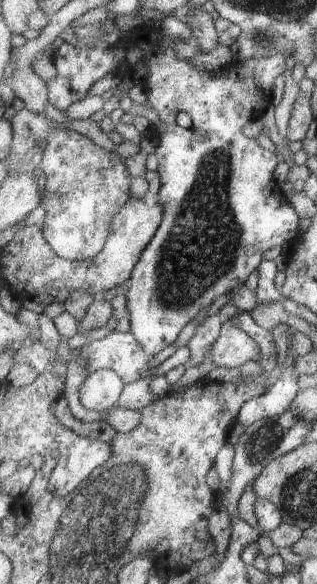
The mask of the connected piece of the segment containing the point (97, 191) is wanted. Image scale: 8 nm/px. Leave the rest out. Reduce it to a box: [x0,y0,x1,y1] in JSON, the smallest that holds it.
[39,127,132,261]

